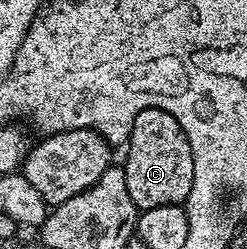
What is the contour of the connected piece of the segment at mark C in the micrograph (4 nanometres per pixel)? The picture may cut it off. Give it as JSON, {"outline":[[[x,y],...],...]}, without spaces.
{"outline":[[[145,108],[133,120],[133,132],[125,144],[127,162],[122,163],[129,196],[139,212],[161,208],[165,204],[186,203],[189,188],[195,183],[195,157],[189,140],[169,112],[161,108]]]}

